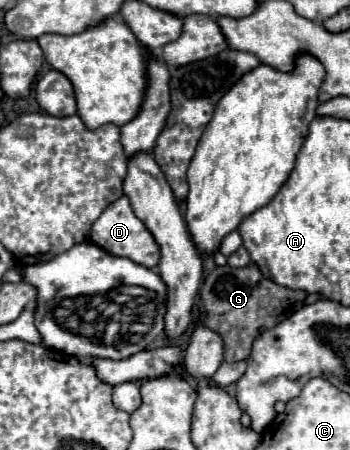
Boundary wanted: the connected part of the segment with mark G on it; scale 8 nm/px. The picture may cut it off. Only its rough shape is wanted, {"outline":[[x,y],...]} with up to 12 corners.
{"outline":[[252,265],[204,279],[202,323],[222,337],[224,361],[302,307],[304,291]]}

